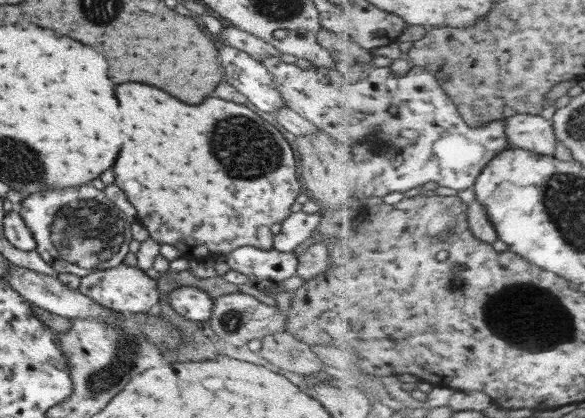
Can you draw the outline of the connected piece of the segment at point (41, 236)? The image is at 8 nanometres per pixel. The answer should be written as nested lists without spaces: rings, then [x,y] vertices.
[[[86,184],[79,187],[69,187],[63,189],[49,190],[45,189],[43,192],[37,192],[29,194],[27,197],[23,197],[21,205],[19,207],[19,217],[23,221],[24,225],[29,229],[29,232],[36,243],[35,251],[38,253],[38,257],[41,258],[47,265],[50,265],[55,275],[59,273],[80,273],[85,270],[79,269],[76,265],[65,262],[58,257],[58,253],[52,246],[50,240],[50,228],[53,224],[53,217],[61,207],[73,203],[73,201],[81,201],[81,195],[91,195],[93,201],[99,201],[99,203],[107,203],[107,198],[104,197],[104,193],[99,189],[94,189],[91,184]]]

